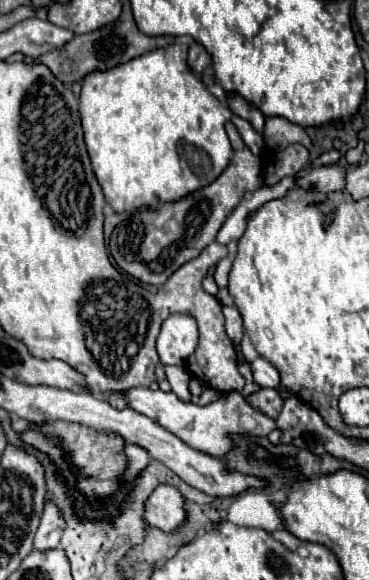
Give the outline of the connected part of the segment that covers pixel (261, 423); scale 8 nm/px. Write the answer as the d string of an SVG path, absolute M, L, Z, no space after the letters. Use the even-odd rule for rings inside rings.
M133 387L133 389L125 391L125 395L127 395L131 409L135 409L137 413L143 413L149 419L157 421L161 427L175 433L189 447L203 451L207 455L219 457L219 459L223 459L235 447L235 443L231 439L233 435L267 437L275 429L275 421L269 419L267 415L255 411L251 405L247 405L243 395L237 393L237 391L223 393L217 401L213 401L207 407L199 407L195 403L183 403L175 397L175 393L163 393L161 389L151 391L149 387Z

